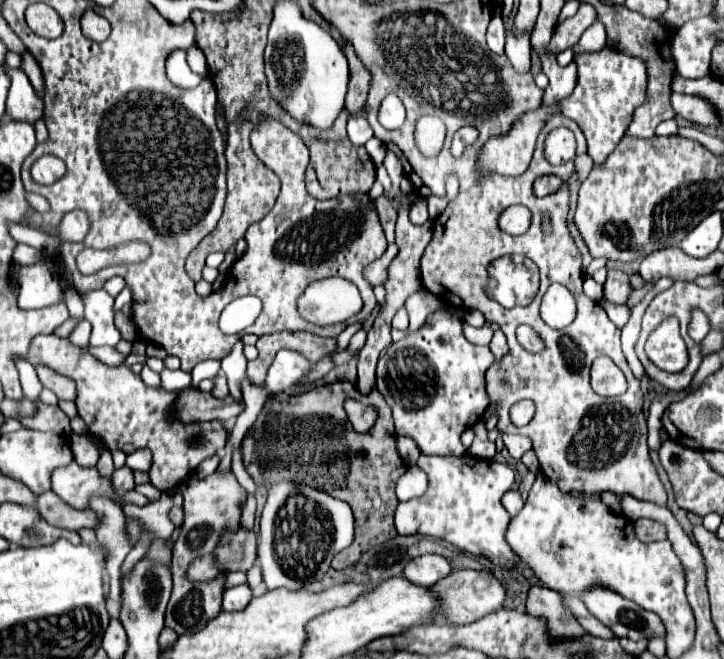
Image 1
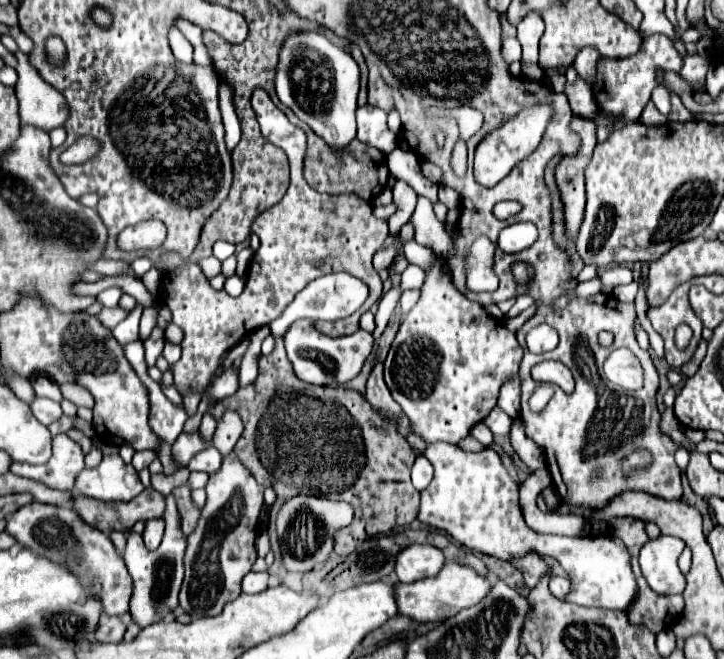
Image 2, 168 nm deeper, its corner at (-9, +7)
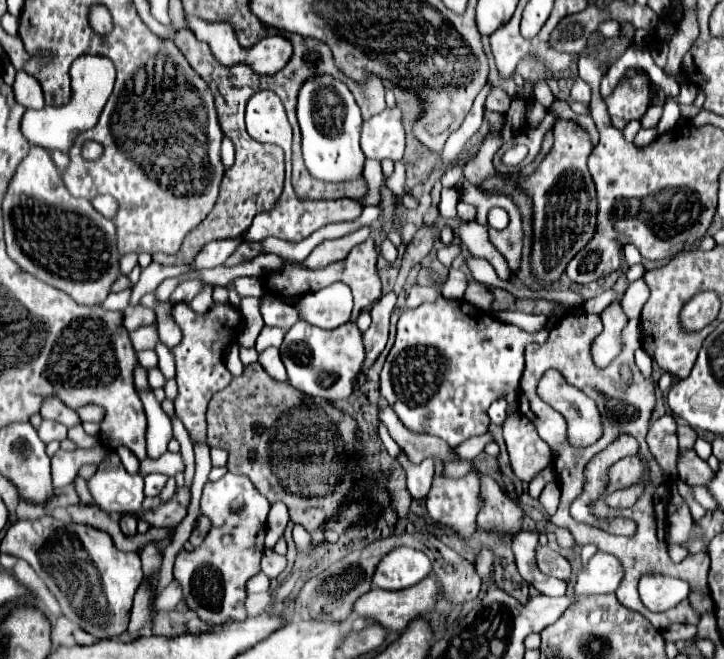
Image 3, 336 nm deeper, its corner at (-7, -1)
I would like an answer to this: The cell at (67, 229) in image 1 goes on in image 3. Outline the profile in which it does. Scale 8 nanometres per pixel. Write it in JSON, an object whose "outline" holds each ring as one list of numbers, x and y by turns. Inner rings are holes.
{"outline":[[31,146,29,154,17,166,7,194,3,198,3,220,5,220,5,242,9,256,29,274,39,280,67,292,81,306,97,306,107,294,109,286,119,276,119,254,115,248,115,226,109,218,101,216,91,202,85,198,75,198,67,192,61,182,61,174,53,164,47,150,41,146]]}

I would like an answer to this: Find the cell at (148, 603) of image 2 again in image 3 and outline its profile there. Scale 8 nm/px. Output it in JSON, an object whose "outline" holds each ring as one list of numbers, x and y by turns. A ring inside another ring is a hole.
{"outline":[[123,514,125,518,121,518,121,522,119,522,119,526,121,526,121,530,127,534,127,536,135,536,135,532,137,532,137,518,135,518,135,514]]}

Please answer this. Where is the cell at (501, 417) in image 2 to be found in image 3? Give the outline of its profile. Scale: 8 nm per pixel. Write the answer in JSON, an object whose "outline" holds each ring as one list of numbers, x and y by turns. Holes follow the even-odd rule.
{"outline":[[497,400,497,402,493,402,493,404,491,404,491,408,489,408,489,412,487,412,487,414,489,414,489,418,491,418,491,422,493,422,493,424,503,426,503,422,505,422,505,418,507,418,505,408,507,408,505,400]]}

